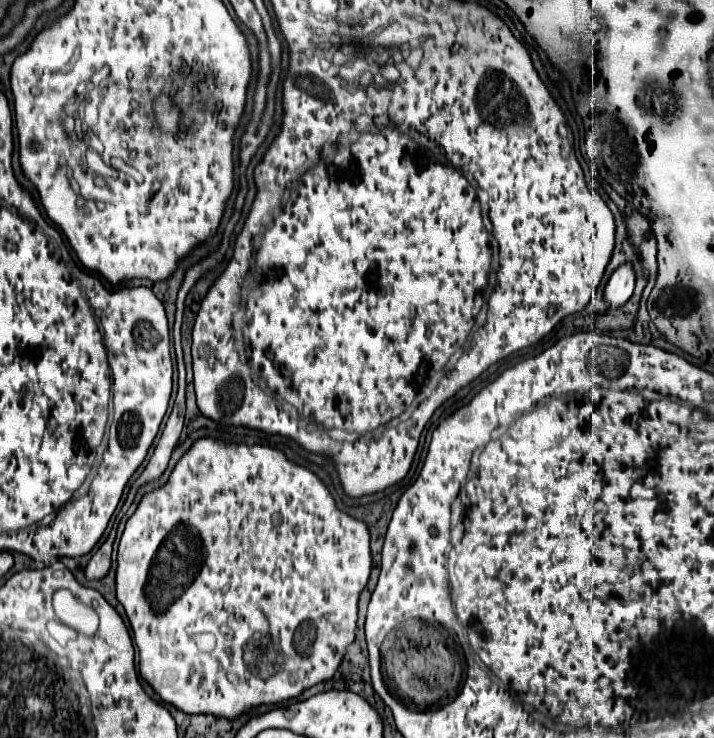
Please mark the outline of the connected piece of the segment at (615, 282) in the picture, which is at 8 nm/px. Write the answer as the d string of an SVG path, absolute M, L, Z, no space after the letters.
M623 264L607 280L607 284L603 288L603 300L605 300L607 306L619 308L619 306L623 306L631 298L633 288L635 288L633 268L629 264Z

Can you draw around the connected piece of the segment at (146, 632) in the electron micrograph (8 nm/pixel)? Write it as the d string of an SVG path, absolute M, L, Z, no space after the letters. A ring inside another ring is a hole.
M201 438L177 462L175 470L171 472L169 484L149 492L141 500L135 514L127 520L119 544L117 564L119 564L117 578L115 578L117 600L123 604L133 628L133 638L141 656L139 660L141 676L155 688L155 692L165 702L177 706L187 714L213 714L217 718L225 716L233 720L253 706L279 704L283 700L295 698L303 690L311 688L313 684L329 680L337 672L339 662L347 652L347 646L355 640L357 600L369 580L371 552L369 552L367 526L339 512L335 508L329 490L311 470L289 462L283 452L273 450L273 447L268 445L227 446L211 438Z

